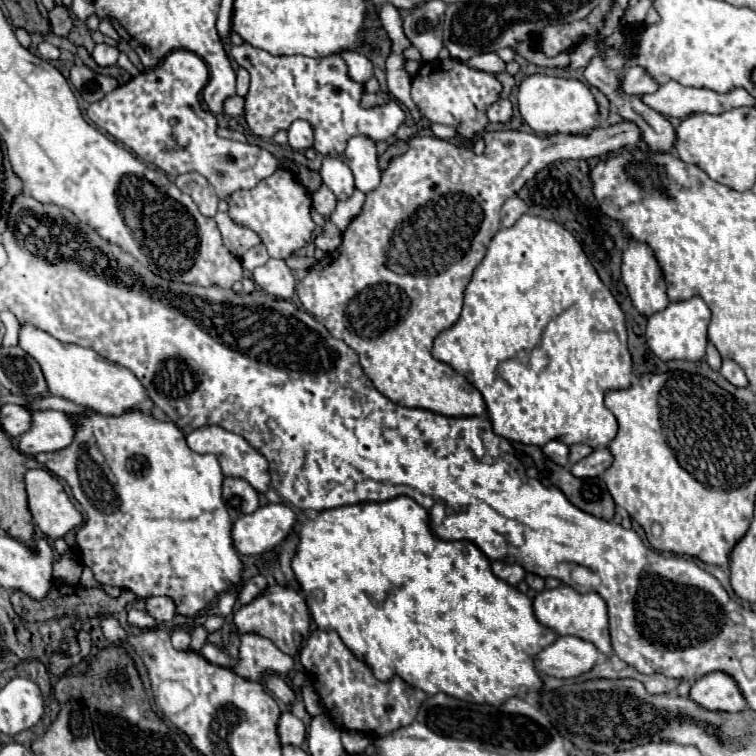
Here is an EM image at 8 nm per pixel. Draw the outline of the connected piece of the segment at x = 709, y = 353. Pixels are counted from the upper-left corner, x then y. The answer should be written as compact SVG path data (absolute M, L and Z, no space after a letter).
M708 343L708 347L706 347L706 361L708 361L708 365L710 365L714 371L720 371L722 359L720 359L718 349L716 349L712 343Z

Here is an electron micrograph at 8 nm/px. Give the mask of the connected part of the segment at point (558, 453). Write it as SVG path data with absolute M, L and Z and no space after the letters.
M550 441L550 443L546 443L546 445L542 447L542 451L544 451L544 455L546 455L548 459L552 459L554 463L558 463L558 465L562 465L562 467L570 467L570 463L568 463L570 447L568 447L566 443L562 443L562 441Z

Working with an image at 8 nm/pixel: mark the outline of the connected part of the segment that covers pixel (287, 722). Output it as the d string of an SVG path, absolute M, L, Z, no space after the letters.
M284 711L280 715L278 735L280 735L282 745L300 747L306 739L305 725L298 717L294 717L290 711Z

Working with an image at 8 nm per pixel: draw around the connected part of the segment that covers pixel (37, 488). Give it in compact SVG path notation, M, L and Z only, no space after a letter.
M46 469L26 473L28 507L36 527L52 541L82 525L80 511L72 505L62 483Z

